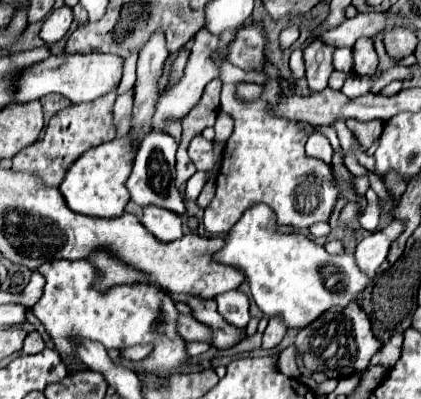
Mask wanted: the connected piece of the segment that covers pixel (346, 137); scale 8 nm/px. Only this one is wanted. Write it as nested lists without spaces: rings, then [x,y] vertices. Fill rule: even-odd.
[[[337,121],[337,123],[333,125],[333,129],[337,131],[337,137],[339,137],[339,141],[341,141],[341,147],[343,147],[343,151],[349,151],[351,143],[355,141],[355,135],[353,135],[353,133],[347,129],[345,121]]]

